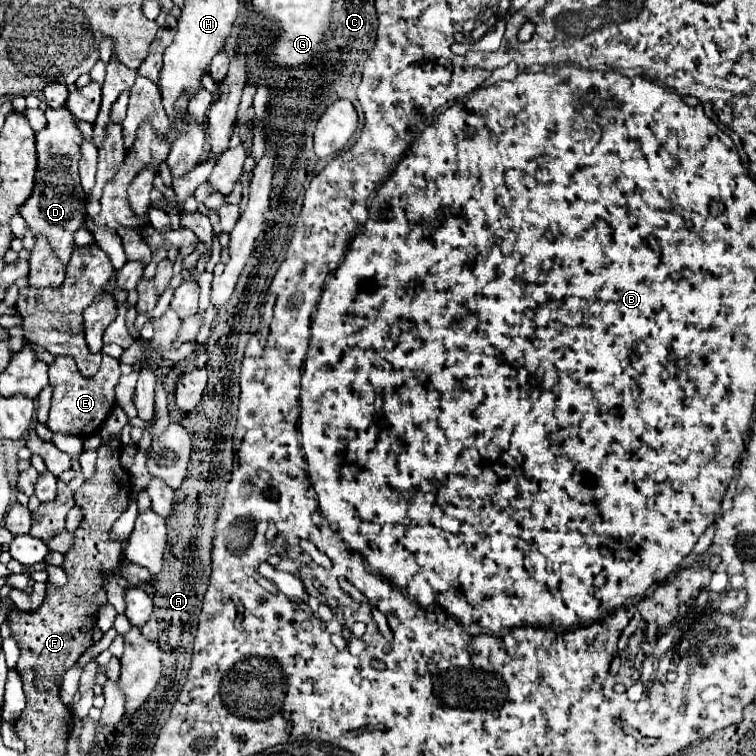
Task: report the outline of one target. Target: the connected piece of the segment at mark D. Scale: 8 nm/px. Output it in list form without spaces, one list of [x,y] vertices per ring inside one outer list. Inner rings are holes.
[[[67,107],[45,109],[47,125],[37,131],[37,173],[35,173],[35,189],[31,197],[19,207],[21,217],[27,221],[33,233],[43,233],[49,239],[51,249],[57,253],[63,265],[69,263],[71,253],[75,249],[73,235],[83,225],[85,219],[85,199],[79,183],[79,145],[83,135],[77,127],[77,119],[69,113]]]

